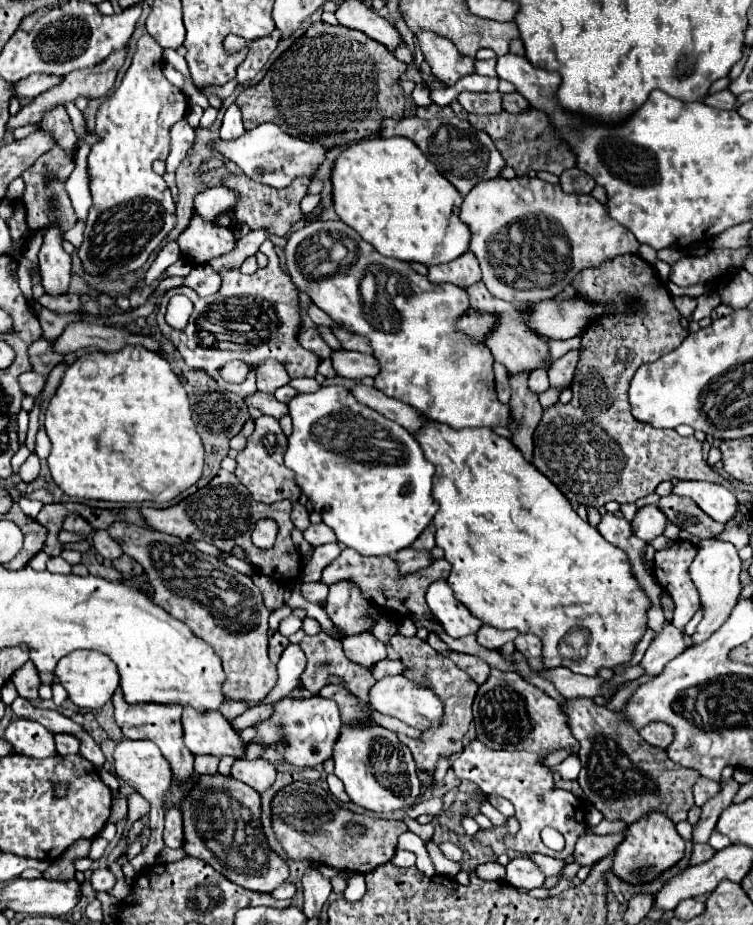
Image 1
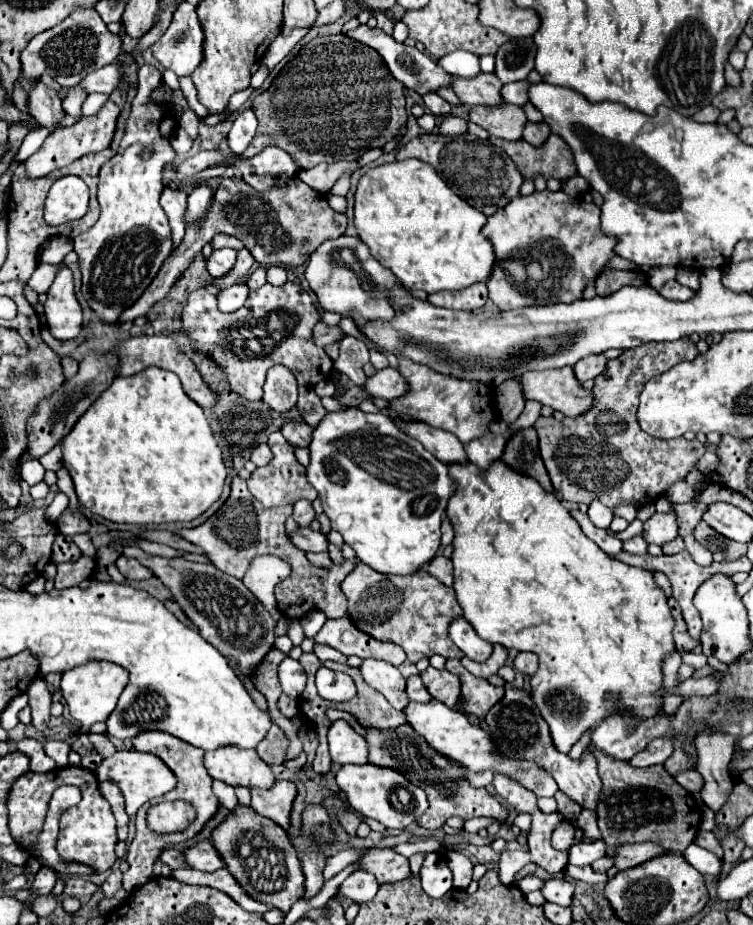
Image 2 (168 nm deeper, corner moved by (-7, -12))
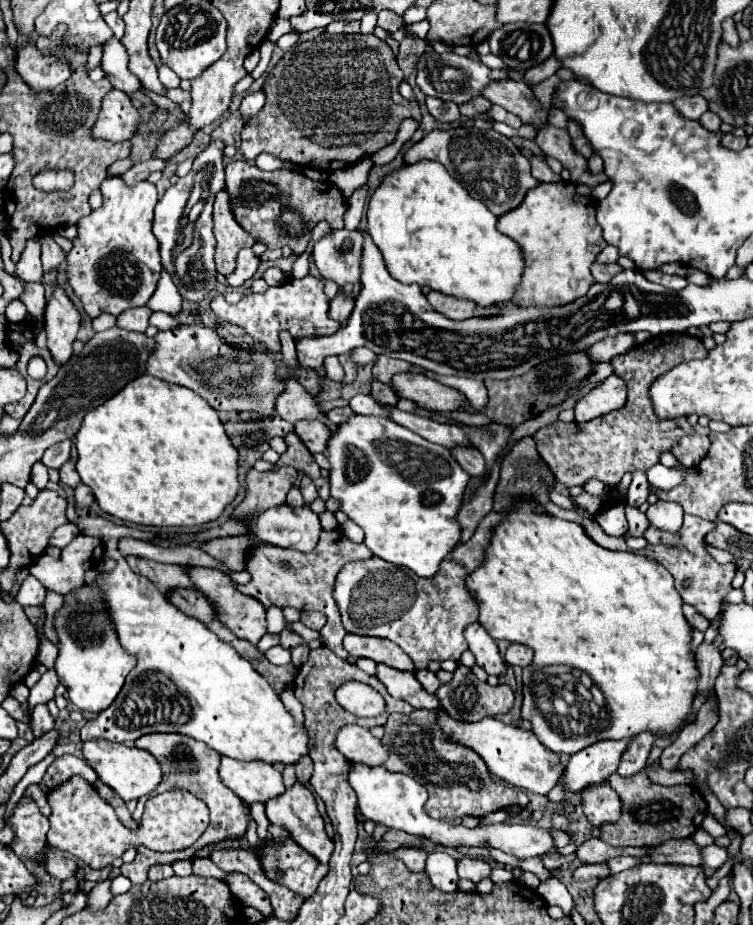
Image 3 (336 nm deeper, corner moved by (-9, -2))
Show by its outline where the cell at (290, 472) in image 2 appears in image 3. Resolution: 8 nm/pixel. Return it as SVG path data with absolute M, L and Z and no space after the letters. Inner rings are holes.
M288 434L286 444L288 450L280 456L278 466L292 466L296 470L304 470L304 474L314 480L316 488L322 488L322 500L327 501L330 497L330 482L324 480L324 476L320 474L320 466L314 462L314 456L308 452L308 448L296 434Z

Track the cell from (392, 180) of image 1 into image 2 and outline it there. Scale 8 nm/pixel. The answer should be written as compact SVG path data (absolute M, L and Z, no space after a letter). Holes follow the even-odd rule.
M416 158L402 162L390 162L370 168L358 182L354 196L354 226L360 240L370 248L372 256L390 268L408 290L426 290L428 294L438 290L462 290L474 282L486 282L494 264L492 244L480 234L486 216L468 206L456 196L442 178Z

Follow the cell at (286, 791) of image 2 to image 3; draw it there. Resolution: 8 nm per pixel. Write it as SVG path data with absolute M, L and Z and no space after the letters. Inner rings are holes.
M294 784L290 790L286 790L282 796L272 798L266 802L266 816L272 824L278 824L286 830L290 830L294 842L298 842L304 850L308 850L312 856L316 856L320 862L328 862L332 852L334 852L334 842L326 836L324 832L324 822L322 816L316 810L316 802L314 796L308 788L304 788L302 784Z

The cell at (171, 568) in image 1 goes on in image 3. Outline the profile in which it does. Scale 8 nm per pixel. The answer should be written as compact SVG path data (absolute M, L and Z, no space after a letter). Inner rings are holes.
M190 568L190 578L194 580L194 584L198 584L198 590L202 594L208 596L208 600L212 600L212 606L218 612L218 618L222 620L222 624L226 628L230 628L238 638L248 640L252 644L258 644L258 640L266 634L266 610L264 606L250 596L240 594L232 584L230 584L230 576L220 572L220 570L212 570L212 568Z

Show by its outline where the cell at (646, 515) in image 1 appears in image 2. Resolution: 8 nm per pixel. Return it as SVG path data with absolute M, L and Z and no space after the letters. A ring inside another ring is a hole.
M654 514L650 520L644 522L644 540L648 544L664 546L666 542L678 536L678 522L674 514Z

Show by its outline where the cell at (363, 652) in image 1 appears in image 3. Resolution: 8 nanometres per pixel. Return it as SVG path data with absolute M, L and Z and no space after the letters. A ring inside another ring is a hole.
M378 664L378 680L386 686L390 696L408 702L412 708L440 708L436 694L428 694L418 684L414 672L400 672L386 664Z

